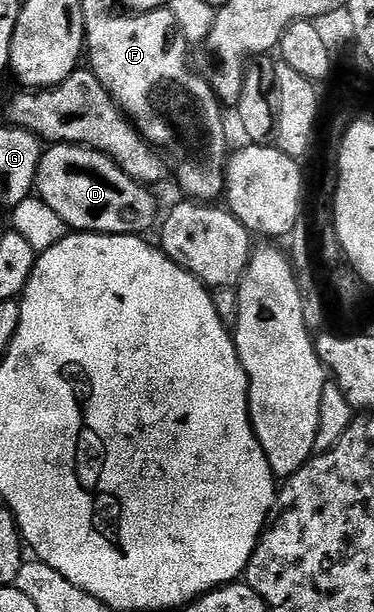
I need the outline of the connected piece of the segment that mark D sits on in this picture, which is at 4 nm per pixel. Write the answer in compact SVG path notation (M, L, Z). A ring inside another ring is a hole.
M52 143L46 148L39 162L39 168L37 169L37 177L35 178L35 191L38 198L45 201L45 205L49 205L49 209L53 209L53 213L57 213L57 217L61 217L61 221L66 223L68 228L75 233L94 233L97 235L138 235L140 237L146 236L147 230L156 223L160 218L159 207L155 204L155 199L150 195L148 188L144 184L133 181L129 177L129 173L125 173L125 169L121 169L115 164L110 157L105 153L101 153L97 149L92 147L82 147L81 145L73 145L72 143Z

